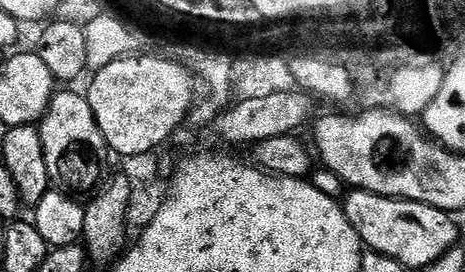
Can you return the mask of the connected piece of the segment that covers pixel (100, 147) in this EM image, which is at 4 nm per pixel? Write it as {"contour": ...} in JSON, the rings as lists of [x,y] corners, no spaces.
{"contour":[[[75,89],[56,90],[47,107],[47,114],[38,124],[41,149],[45,149],[45,169],[49,169],[52,184],[64,192],[94,192],[104,182],[103,170],[107,167],[109,148],[93,117],[86,94],[79,92],[78,95],[71,90]]]}

